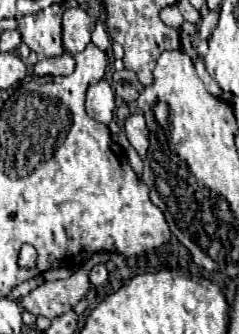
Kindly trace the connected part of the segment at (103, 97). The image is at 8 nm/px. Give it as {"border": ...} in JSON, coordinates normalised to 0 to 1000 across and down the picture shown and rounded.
{"border":[[[418,240],[368,263],[360,335],[377,353],[427,371],[460,371],[477,353],[477,275],[444,240]]]}

